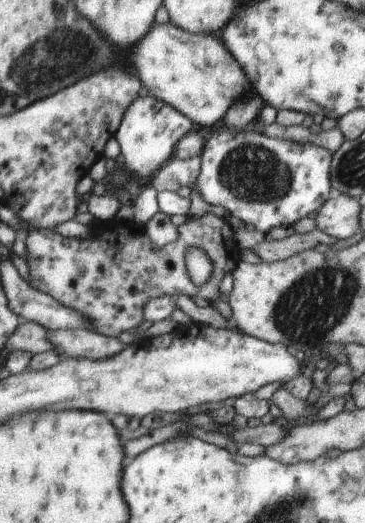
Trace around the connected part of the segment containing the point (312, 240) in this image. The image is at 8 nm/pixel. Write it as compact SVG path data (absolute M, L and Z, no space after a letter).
M314 228L307 234L294 232L290 237L283 240L267 242L264 240L255 248L255 253L260 256L264 262L273 262L288 259L293 255L302 253L302 251L315 248L318 243L326 243L329 246L336 243L337 239Z

